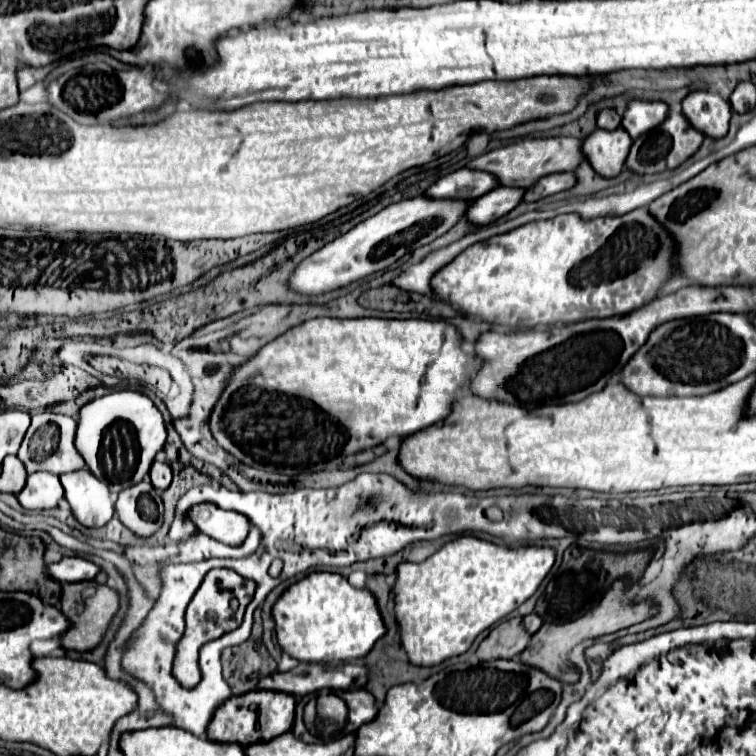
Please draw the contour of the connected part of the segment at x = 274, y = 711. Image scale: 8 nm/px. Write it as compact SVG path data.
M252 690L242 696L232 696L232 700L228 700L228 704L224 704L224 708L220 708L220 712L216 712L216 716L212 718L212 724L208 726L208 738L214 742L234 742L240 746L272 740L292 728L294 710L294 696L284 692Z

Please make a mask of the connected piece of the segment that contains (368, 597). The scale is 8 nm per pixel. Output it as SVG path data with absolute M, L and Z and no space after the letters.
M312 572L290 586L274 604L278 646L300 662L342 664L355 661L374 648L386 634L378 612L376 596L370 590L354 588L344 576L330 572Z

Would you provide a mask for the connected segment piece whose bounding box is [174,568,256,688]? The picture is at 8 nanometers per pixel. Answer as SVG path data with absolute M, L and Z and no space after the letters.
M216 568L208 572L200 588L196 590L194 598L188 604L186 610L186 632L180 640L180 648L176 652L176 666L174 666L174 676L188 688L196 686L200 682L200 666L198 666L198 650L202 644L220 638L224 632L230 632L242 624L244 610L248 602L254 596L256 584L252 580L242 578L240 574L228 570L228 568Z

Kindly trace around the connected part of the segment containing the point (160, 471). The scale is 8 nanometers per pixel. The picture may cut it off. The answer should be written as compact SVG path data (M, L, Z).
M154 462L152 468L150 468L150 478L152 478L152 484L154 488L160 488L160 490L166 490L172 482L172 468L168 462Z

